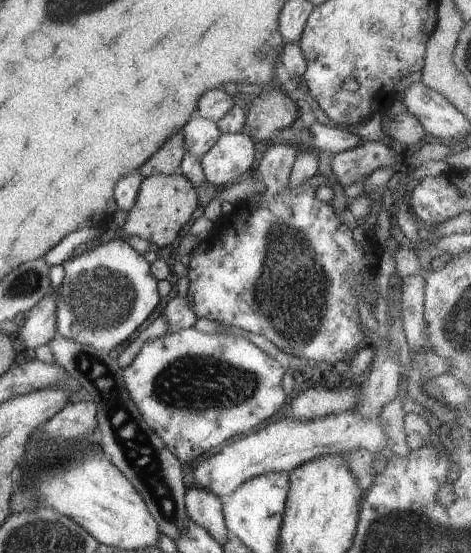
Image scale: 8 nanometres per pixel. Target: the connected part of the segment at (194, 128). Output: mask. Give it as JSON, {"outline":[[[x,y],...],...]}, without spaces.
{"outline":[[[194,115],[182,128],[183,146],[185,152],[191,152],[193,156],[201,158],[215,142],[221,138],[222,132],[216,122]]]}

